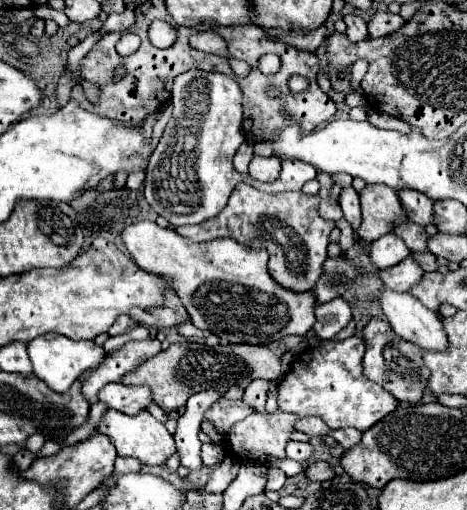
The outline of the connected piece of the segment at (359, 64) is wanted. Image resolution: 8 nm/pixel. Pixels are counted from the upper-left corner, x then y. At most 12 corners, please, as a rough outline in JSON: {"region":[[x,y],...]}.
{"region":[[359,59],[349,69],[349,83],[359,87],[367,73],[367,61]]}

